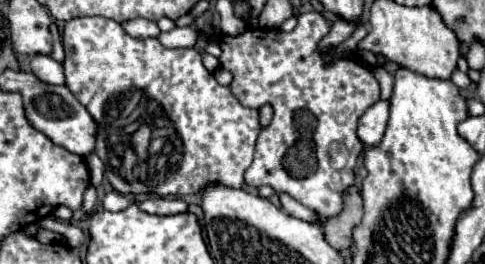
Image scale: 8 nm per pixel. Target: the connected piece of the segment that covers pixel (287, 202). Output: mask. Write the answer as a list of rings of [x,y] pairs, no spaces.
[[[278,193],[278,197],[280,197],[280,205],[282,205],[282,209],[284,209],[284,213],[288,213],[288,215],[292,215],[292,217],[298,217],[298,219],[304,219],[304,221],[316,221],[318,219],[318,215],[314,213],[314,211],[310,211],[308,207],[304,207],[304,205],[300,205],[294,197],[290,197],[288,193]]]

